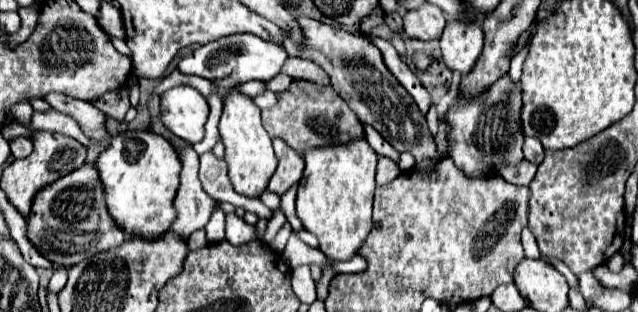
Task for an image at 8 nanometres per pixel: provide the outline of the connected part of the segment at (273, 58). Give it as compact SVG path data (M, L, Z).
M237 34L237 36L227 36L215 42L209 42L185 58L179 60L177 70L181 74L193 74L207 78L215 82L219 88L231 88L249 80L271 80L275 74L279 74L283 62L287 60L287 54L281 46L275 46L273 42L263 42L261 38L255 38L253 34Z

